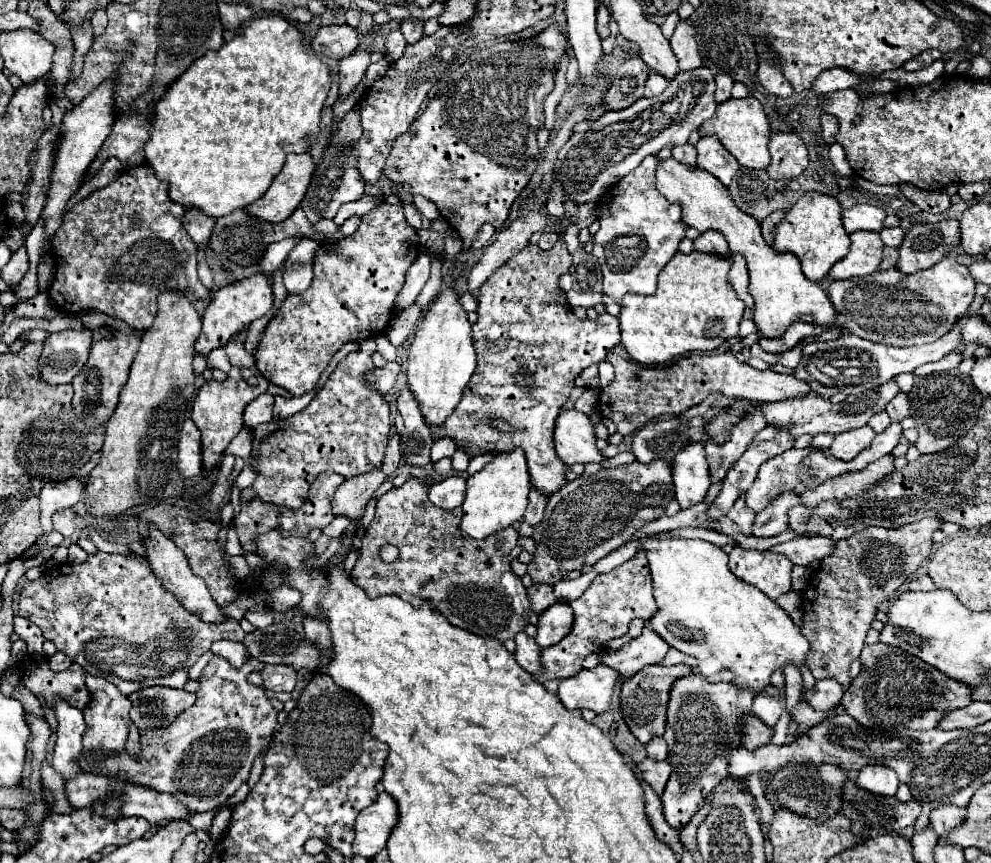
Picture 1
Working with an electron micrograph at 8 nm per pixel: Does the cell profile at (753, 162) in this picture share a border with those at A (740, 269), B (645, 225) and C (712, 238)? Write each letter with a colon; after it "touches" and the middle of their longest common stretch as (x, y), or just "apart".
A: apart
B: apart
C: apart

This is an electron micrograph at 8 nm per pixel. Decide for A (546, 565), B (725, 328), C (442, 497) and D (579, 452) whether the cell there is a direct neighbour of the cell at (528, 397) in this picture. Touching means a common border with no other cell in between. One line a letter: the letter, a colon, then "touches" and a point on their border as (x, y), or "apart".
A: touches (559, 489)
B: touches (620, 329)
C: apart
D: touches (554, 444)

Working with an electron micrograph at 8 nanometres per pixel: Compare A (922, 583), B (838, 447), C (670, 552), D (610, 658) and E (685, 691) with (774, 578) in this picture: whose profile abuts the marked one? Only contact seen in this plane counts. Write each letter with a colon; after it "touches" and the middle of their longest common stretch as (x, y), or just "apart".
A: apart
B: apart
C: touches (747, 582)
D: apart
E: apart

